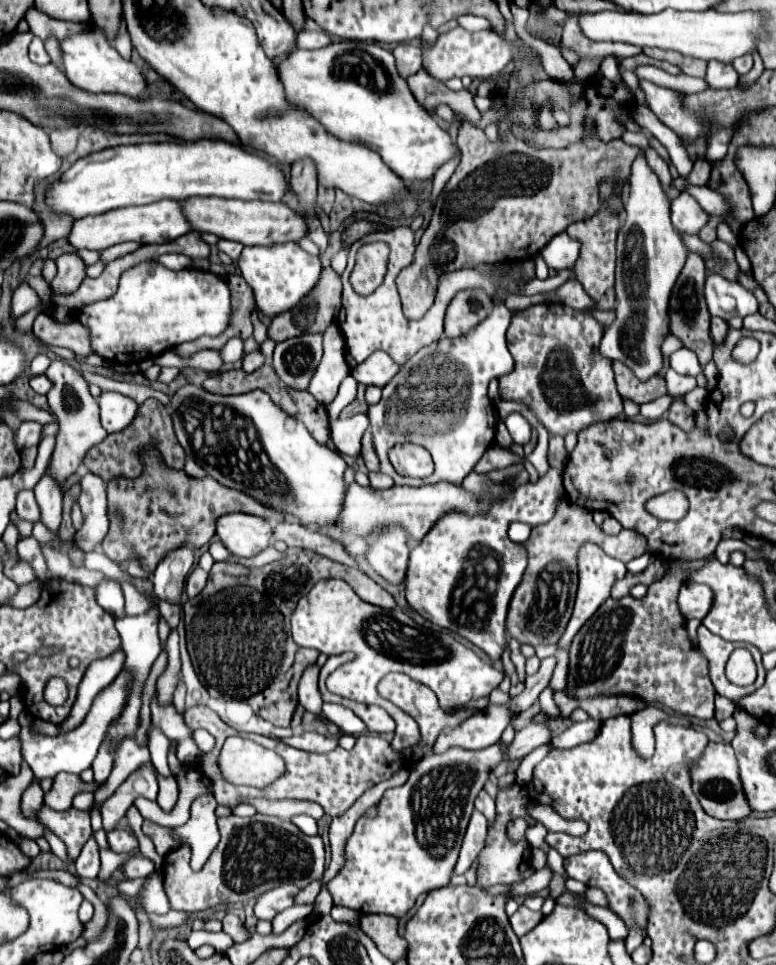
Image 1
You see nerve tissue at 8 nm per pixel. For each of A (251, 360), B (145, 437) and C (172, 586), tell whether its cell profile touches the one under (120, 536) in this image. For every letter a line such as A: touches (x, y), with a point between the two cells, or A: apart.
A: apart
B: touches (142, 463)
C: touches (171, 551)

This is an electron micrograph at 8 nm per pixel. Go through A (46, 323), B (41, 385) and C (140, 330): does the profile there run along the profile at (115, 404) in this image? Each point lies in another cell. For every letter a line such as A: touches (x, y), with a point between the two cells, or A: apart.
A: apart
B: apart
C: apart

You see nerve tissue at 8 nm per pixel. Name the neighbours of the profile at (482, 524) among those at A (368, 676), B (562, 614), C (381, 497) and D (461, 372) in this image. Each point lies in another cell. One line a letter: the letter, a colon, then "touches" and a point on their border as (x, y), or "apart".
A: touches (457, 637)
B: touches (515, 589)
C: touches (448, 512)
D: touches (465, 476)

